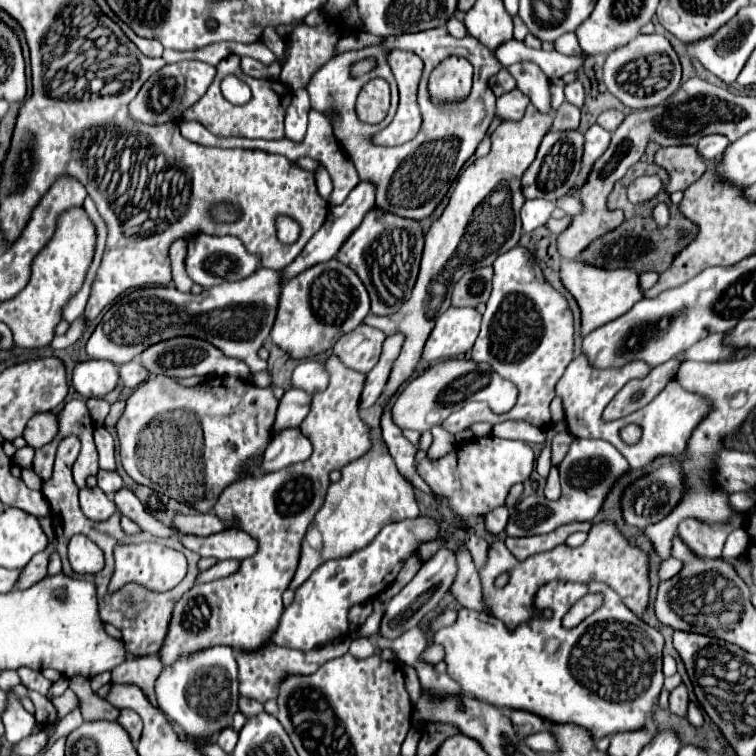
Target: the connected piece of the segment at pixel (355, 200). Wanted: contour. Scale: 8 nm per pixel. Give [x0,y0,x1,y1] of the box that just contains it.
[282,181,376,281]

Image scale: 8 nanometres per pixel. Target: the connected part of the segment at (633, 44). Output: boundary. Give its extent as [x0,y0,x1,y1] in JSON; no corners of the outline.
[604,35,680,109]

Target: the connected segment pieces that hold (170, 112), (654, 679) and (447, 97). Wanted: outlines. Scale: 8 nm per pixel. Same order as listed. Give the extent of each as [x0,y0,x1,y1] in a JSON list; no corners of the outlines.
[[130,61,216,125],[434,581,664,739],[428,55,472,105]]

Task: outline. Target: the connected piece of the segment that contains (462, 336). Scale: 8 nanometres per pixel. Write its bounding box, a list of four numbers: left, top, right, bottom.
[422,307,482,361]

